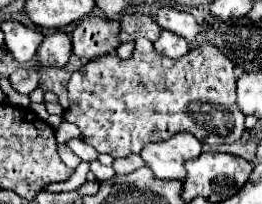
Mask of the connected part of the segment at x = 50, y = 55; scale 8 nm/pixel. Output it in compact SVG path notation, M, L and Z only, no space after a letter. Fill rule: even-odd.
M55 30L55 32L45 34L45 38L37 50L39 68L47 68L47 66L63 68L67 64L69 56L71 56L71 40L65 32Z

